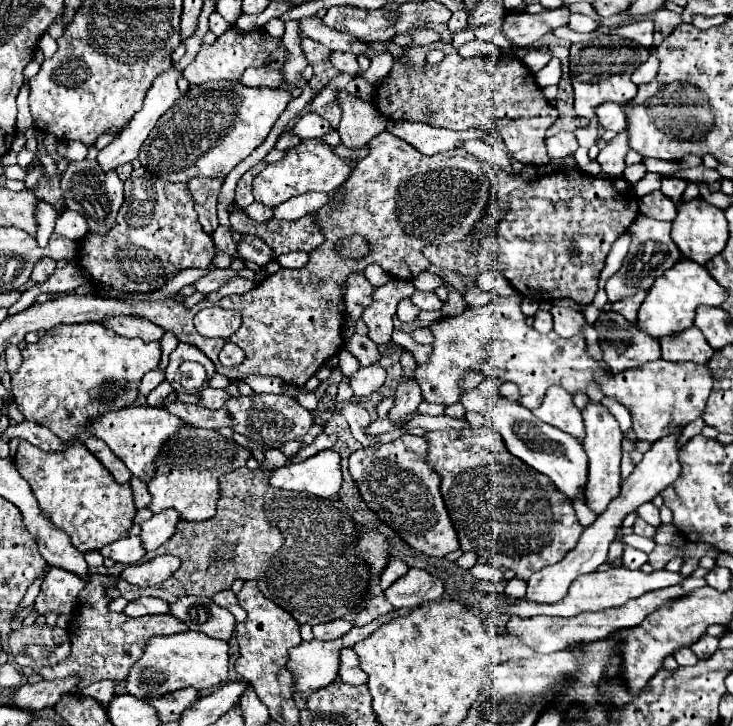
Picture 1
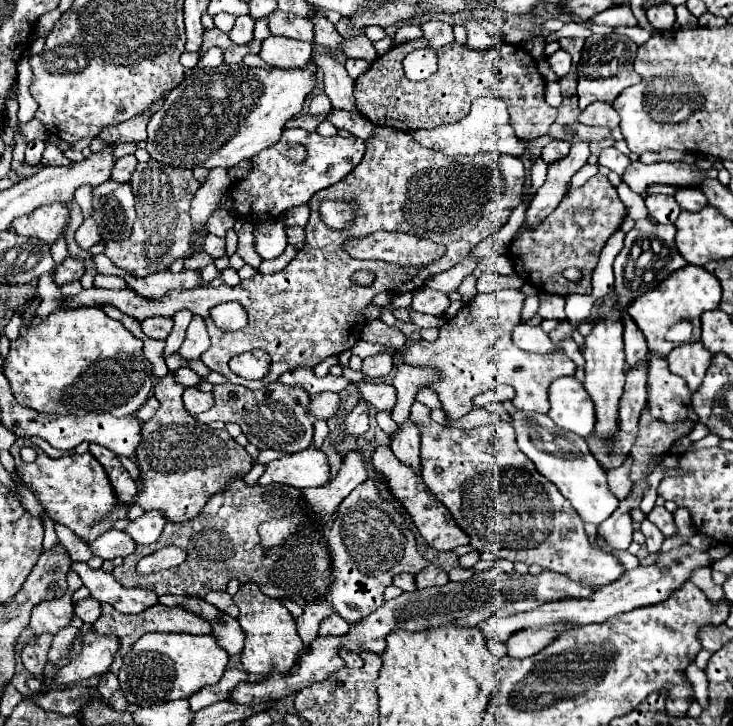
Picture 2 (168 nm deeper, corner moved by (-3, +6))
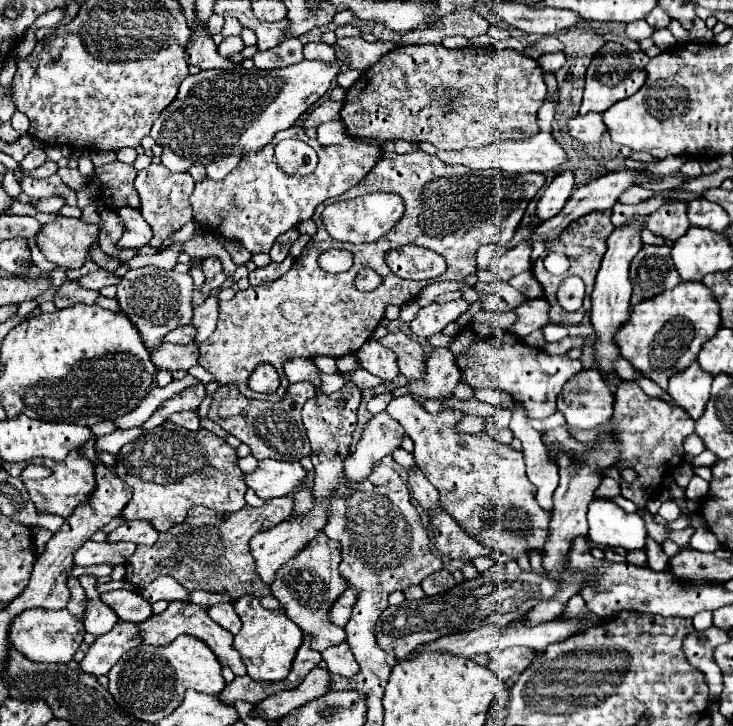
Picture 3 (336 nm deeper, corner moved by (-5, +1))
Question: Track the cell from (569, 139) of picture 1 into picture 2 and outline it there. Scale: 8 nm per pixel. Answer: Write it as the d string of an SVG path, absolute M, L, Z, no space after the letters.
M551 140L543 152L541 152L541 158L545 160L545 164L551 164L553 160L559 160L563 156L569 154L569 148L571 148L571 142L567 140Z

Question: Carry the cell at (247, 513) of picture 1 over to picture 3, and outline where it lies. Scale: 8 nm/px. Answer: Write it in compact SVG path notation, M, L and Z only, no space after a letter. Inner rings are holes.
M277 497L271 501L265 501L263 507L243 507L235 513L219 513L213 517L213 511L207 507L191 507L187 511L187 517L183 523L173 525L173 529L159 533L159 539L151 547L137 545L135 553L129 557L129 563L125 563L125 579L133 583L139 589L145 589L153 579L159 575L171 575L179 585L183 585L187 591L203 589L213 593L225 593L231 597L231 601L239 599L241 595L255 595L265 597L271 593L269 585L263 585L255 577L253 569L253 557L249 553L249 541L255 533L267 531L279 524L291 513L293 499L291 497ZM163 559L175 559L175 567L161 567Z

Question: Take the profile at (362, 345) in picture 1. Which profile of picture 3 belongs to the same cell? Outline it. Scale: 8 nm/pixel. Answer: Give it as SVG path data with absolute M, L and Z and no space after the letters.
M345 355L345 357L341 357L341 359L337 359L337 367L339 367L339 371L341 373L347 373L347 371L355 371L357 367L359 367L359 361L357 361L357 357L355 355Z

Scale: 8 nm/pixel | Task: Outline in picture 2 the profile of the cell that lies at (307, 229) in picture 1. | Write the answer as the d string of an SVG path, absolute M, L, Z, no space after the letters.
M289 226L285 232L287 232L287 242L297 250L301 250L305 244L305 230L301 226Z

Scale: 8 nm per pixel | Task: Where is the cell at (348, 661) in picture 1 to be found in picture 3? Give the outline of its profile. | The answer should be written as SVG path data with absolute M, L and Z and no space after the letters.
M343 641L343 643L339 643L331 649L321 651L321 657L327 663L331 673L337 673L337 675L343 675L343 677L353 677L355 673L359 673L359 663L355 661L347 641Z

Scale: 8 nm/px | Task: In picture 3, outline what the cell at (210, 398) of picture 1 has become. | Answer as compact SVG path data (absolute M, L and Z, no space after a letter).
M181 411L181 413L173 413L167 417L167 421L179 425L179 427L185 427L189 431L197 431L199 429L199 417L195 411Z

